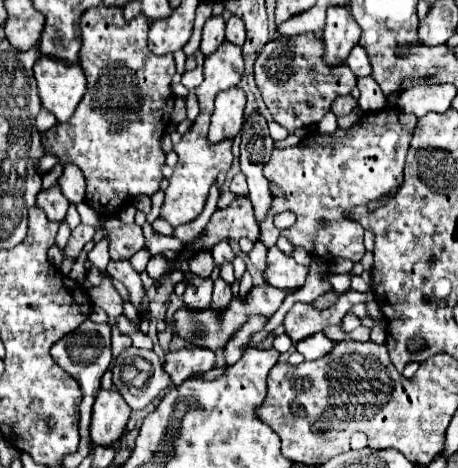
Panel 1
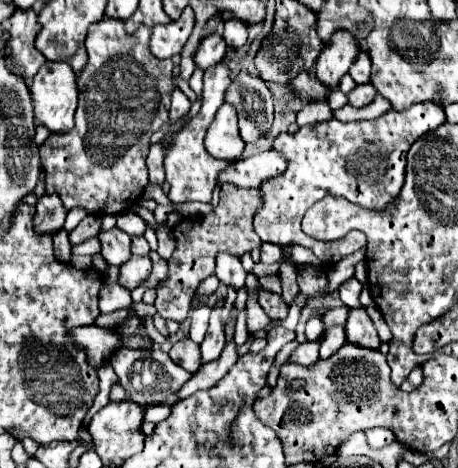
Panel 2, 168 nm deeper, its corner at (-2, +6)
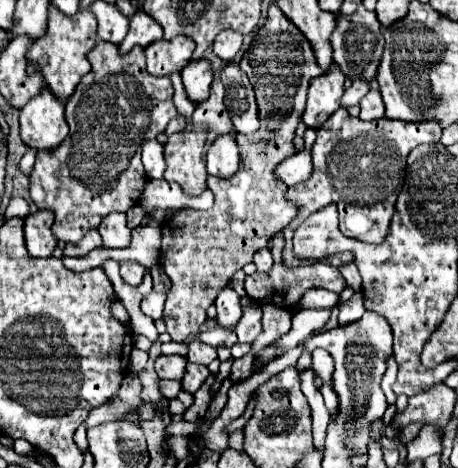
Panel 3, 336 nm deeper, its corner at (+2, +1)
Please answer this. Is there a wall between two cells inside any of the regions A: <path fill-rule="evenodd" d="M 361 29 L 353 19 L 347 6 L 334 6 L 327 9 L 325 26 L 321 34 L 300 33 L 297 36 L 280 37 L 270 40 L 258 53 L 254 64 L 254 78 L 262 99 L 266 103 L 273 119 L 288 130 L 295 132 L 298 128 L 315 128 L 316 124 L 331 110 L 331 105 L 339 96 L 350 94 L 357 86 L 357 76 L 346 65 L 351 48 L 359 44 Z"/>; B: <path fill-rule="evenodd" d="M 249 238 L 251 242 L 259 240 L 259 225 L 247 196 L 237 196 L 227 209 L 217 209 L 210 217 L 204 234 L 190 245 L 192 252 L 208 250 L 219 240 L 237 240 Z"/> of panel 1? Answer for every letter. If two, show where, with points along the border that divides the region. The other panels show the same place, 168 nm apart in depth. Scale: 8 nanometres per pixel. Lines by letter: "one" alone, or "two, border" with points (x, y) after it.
A: two, border (320, 34), (324, 45), (324, 59), (329, 64), (344, 63)
B: one

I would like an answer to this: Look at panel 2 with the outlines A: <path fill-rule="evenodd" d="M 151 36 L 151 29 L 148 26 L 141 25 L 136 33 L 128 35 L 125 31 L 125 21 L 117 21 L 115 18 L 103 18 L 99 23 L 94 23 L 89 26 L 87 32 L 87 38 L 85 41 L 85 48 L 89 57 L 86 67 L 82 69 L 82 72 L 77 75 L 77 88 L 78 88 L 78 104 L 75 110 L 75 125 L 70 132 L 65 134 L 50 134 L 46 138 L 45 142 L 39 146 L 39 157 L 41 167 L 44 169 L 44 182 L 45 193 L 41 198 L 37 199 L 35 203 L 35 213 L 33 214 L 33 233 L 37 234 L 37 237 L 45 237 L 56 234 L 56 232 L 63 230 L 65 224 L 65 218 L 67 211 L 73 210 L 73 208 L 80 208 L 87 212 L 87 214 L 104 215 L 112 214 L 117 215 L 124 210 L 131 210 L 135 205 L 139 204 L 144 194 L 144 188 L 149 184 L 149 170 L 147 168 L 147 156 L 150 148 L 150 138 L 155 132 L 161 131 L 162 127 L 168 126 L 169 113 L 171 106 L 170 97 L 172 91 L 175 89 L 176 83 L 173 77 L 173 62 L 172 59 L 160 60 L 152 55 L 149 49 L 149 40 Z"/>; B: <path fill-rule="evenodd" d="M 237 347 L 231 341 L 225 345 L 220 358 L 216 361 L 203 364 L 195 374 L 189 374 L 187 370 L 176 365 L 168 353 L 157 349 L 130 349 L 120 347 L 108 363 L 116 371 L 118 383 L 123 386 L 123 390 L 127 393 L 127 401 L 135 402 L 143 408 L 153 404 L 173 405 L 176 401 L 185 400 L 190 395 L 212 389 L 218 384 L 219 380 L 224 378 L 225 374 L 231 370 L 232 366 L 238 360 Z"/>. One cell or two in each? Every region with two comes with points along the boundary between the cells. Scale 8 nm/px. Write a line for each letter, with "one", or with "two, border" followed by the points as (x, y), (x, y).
A: two, border (46, 194), (54, 193), (66, 211)
B: two, border (192, 374), (176, 393), (177, 400)

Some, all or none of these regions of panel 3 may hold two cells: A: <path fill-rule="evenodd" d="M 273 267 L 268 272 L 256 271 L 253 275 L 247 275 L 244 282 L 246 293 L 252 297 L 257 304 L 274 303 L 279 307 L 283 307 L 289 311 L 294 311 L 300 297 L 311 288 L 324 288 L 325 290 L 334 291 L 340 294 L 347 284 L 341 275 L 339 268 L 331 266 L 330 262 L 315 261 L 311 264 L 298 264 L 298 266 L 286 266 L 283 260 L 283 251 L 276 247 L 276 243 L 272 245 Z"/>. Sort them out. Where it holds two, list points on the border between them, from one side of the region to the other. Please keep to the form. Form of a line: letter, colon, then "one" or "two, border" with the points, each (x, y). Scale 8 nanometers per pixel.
A: one

